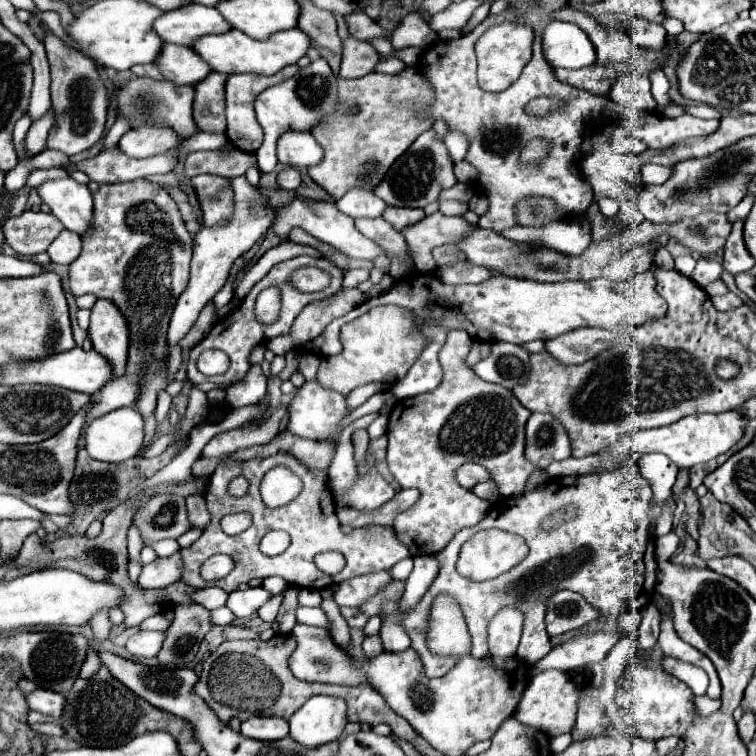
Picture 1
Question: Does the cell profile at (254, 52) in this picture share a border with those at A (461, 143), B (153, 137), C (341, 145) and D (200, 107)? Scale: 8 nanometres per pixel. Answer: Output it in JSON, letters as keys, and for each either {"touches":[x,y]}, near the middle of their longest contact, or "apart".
{"A":"apart","B":"apart","C":"apart","D":{"touches":[220,72]}}

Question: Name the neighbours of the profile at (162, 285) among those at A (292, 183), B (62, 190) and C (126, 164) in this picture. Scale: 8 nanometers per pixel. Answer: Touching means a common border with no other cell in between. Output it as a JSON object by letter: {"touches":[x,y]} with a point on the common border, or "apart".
{"A":"apart","B":{"touches":[93,213]},"C":{"touches":[120,181]}}

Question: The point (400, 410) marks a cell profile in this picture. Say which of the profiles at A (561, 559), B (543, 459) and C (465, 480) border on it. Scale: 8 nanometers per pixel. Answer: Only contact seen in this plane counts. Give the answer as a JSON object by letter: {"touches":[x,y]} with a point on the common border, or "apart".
{"A":{"touches":[465,527]},"B":{"touches":[525,446]},"C":{"touches":[474,463]}}

